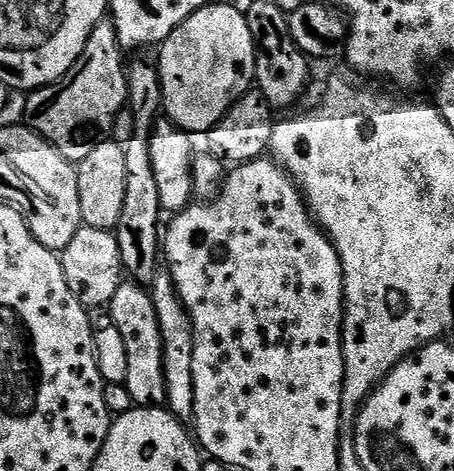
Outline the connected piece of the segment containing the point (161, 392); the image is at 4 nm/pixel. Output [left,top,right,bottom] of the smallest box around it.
[106,281,166,407]

